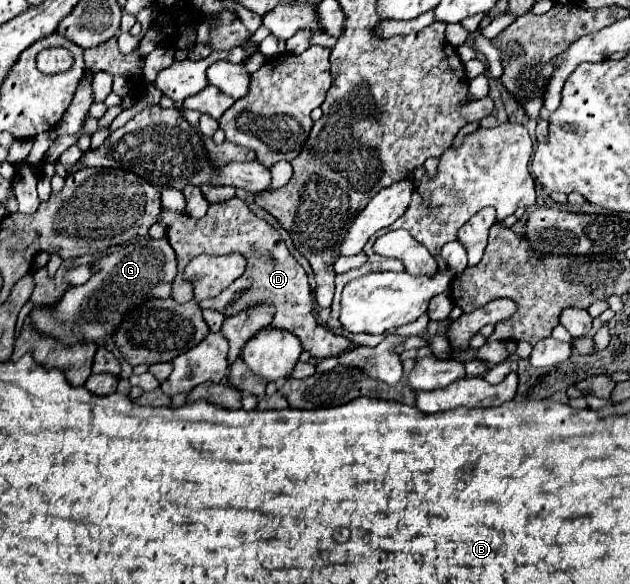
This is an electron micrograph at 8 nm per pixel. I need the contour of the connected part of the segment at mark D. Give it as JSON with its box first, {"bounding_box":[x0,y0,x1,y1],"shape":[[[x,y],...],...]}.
{"bounding_box":[158,197,352,359],"shape":[[[232,197],[222,203],[212,203],[208,207],[208,213],[202,219],[194,219],[186,213],[162,209],[162,213],[158,215],[158,223],[166,225],[166,237],[178,257],[178,275],[172,285],[172,297],[178,303],[188,303],[194,299],[194,285],[182,277],[190,259],[198,257],[200,253],[214,253],[214,255],[242,253],[246,257],[244,275],[238,277],[218,297],[200,301],[198,303],[200,309],[212,309],[212,311],[218,311],[230,317],[246,309],[252,309],[256,305],[268,303],[270,307],[276,307],[270,327],[294,333],[300,339],[302,349],[308,351],[316,359],[340,355],[352,345],[346,337],[334,335],[324,325],[316,323],[312,315],[312,289],[308,285],[308,277],[304,269],[290,255],[280,233],[270,223],[266,223],[262,217],[254,215],[242,199]]]}

